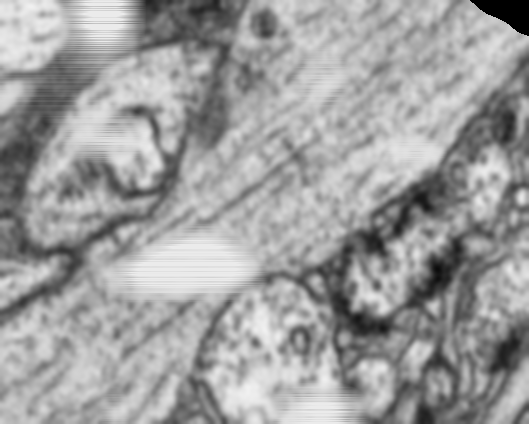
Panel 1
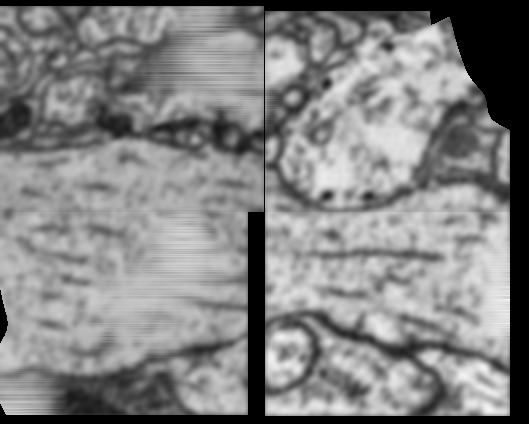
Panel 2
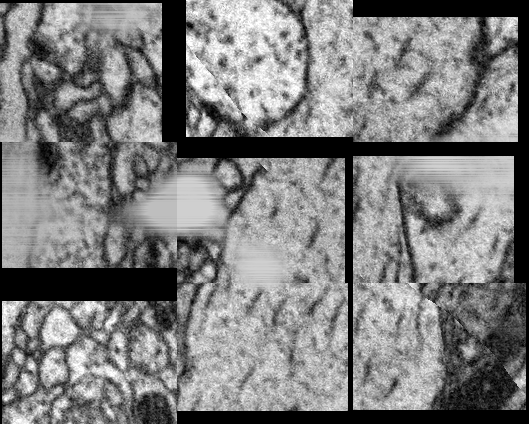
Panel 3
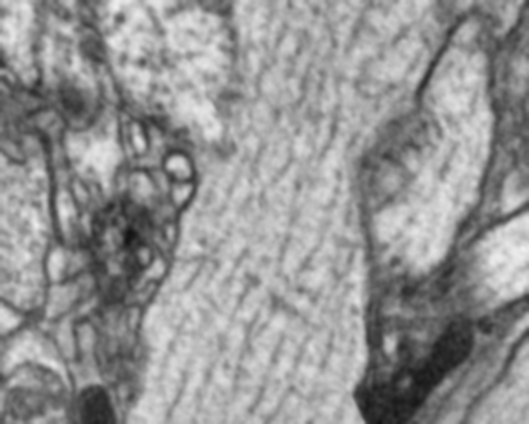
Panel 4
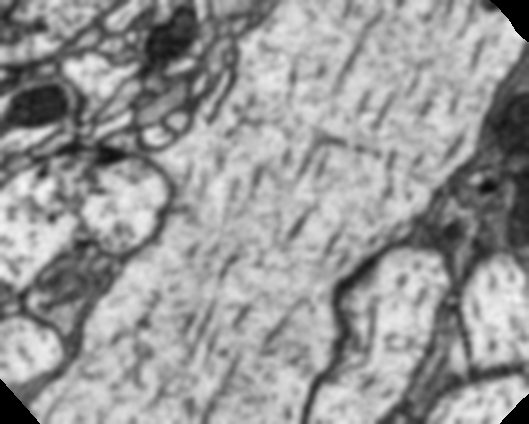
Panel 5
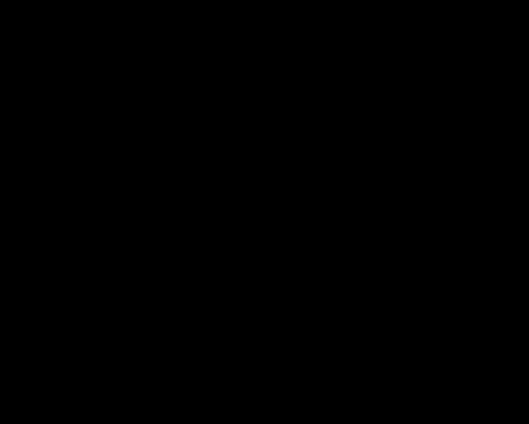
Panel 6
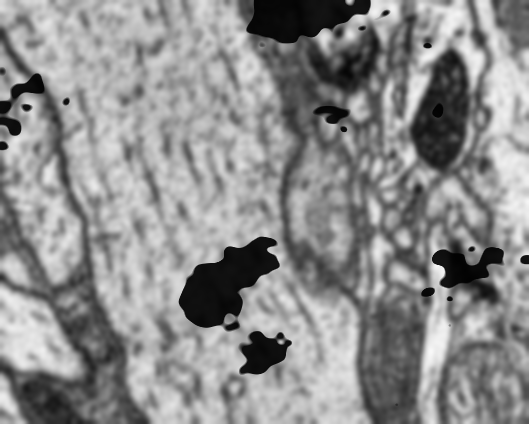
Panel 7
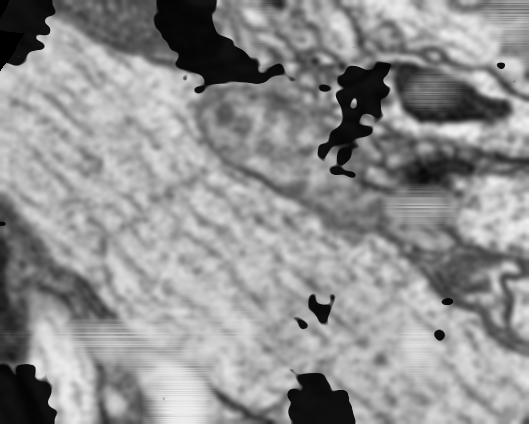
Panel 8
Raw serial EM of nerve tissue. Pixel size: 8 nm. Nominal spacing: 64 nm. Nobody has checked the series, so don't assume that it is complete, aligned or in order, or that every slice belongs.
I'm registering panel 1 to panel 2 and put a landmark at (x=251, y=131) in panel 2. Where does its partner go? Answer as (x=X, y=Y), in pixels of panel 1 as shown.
(x=354, y=269)

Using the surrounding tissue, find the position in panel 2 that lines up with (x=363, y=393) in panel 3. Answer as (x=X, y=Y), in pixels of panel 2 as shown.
(x=65, y=307)

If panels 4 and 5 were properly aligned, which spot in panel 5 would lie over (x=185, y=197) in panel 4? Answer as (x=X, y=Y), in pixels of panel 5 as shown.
(x=185, y=118)

